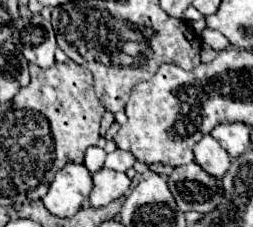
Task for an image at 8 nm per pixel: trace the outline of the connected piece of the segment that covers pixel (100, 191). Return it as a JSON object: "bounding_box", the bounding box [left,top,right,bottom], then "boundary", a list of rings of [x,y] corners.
{"bounding_box":[90,169,130,207],"boundary":[[[100,169],[92,173],[94,189],[90,193],[92,207],[104,207],[110,201],[122,197],[130,189],[130,177],[126,173],[118,173],[114,169]]]}

